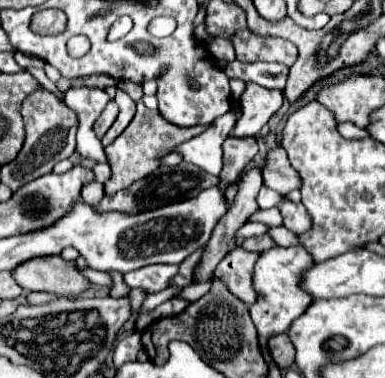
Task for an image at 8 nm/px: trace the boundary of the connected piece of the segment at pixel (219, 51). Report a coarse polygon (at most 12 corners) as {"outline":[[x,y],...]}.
{"outline":[[214,38],[207,48],[215,59],[236,59],[228,39]]}

